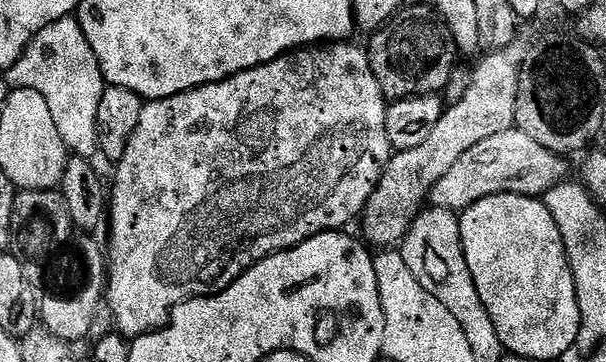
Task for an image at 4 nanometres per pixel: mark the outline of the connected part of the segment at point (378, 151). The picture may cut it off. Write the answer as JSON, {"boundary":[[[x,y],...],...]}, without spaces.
{"boundary":[[[327,42],[322,46],[308,46],[296,51],[278,56],[276,60],[271,60],[267,64],[259,64],[256,68],[250,68],[244,72],[239,72],[232,76],[230,80],[221,80],[218,84],[206,84],[200,88],[194,88],[188,92],[182,92],[176,96],[170,96],[164,100],[148,100],[141,110],[141,122],[137,122],[137,130],[133,132],[133,138],[129,140],[129,146],[125,154],[117,162],[119,168],[115,172],[115,185],[109,188],[109,224],[111,220],[111,252],[109,248],[109,267],[105,272],[105,301],[113,310],[113,318],[118,335],[124,338],[134,338],[137,336],[146,336],[149,332],[154,332],[168,323],[171,318],[171,312],[177,306],[181,306],[187,300],[196,300],[202,296],[216,296],[219,292],[224,292],[230,284],[241,274],[245,274],[254,264],[260,264],[265,257],[271,256],[275,252],[284,252],[287,248],[297,246],[305,242],[309,237],[316,236],[322,232],[334,232],[336,230],[346,229],[346,224],[351,224],[360,219],[363,215],[363,209],[366,208],[369,198],[377,190],[379,180],[383,177],[383,171],[389,166],[393,149],[390,144],[389,134],[386,132],[386,114],[389,101],[383,95],[381,86],[371,69],[371,63],[367,57],[366,51],[361,47],[354,48],[351,42]]]}

